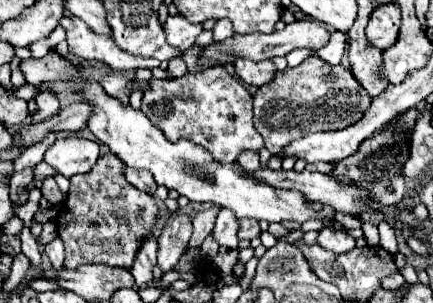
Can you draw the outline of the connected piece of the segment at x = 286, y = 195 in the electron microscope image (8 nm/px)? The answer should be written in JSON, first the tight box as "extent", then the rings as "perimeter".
{"extent":[83,83,349,231],"perimeter":[[[91,83],[83,87],[83,99],[93,103],[93,115],[87,121],[87,127],[91,133],[129,167],[135,169],[147,169],[153,173],[155,181],[159,185],[165,185],[167,189],[175,189],[179,195],[185,195],[191,203],[201,203],[203,209],[209,209],[213,205],[217,207],[227,207],[235,213],[237,219],[241,217],[253,217],[253,219],[265,219],[265,221],[297,221],[305,223],[307,219],[315,219],[325,227],[325,219],[333,219],[331,229],[337,231],[349,231],[345,225],[341,225],[335,219],[333,207],[325,205],[321,211],[315,211],[311,207],[311,201],[305,199],[299,191],[287,191],[287,189],[277,189],[269,187],[269,183],[257,183],[253,175],[249,175],[239,163],[223,165],[209,151],[203,147],[197,147],[195,143],[187,141],[177,141],[171,143],[165,139],[165,135],[151,125],[151,121],[143,115],[143,111],[133,109],[131,105],[123,107],[119,99],[109,97],[101,85]]]}

